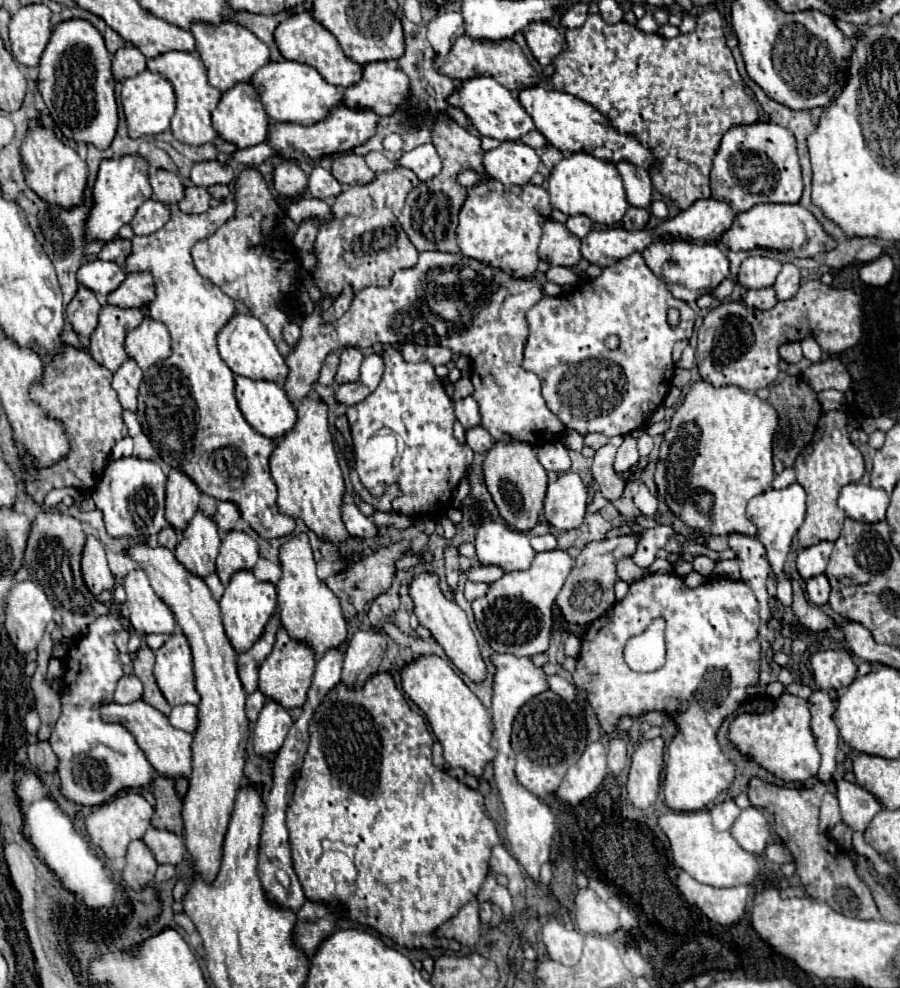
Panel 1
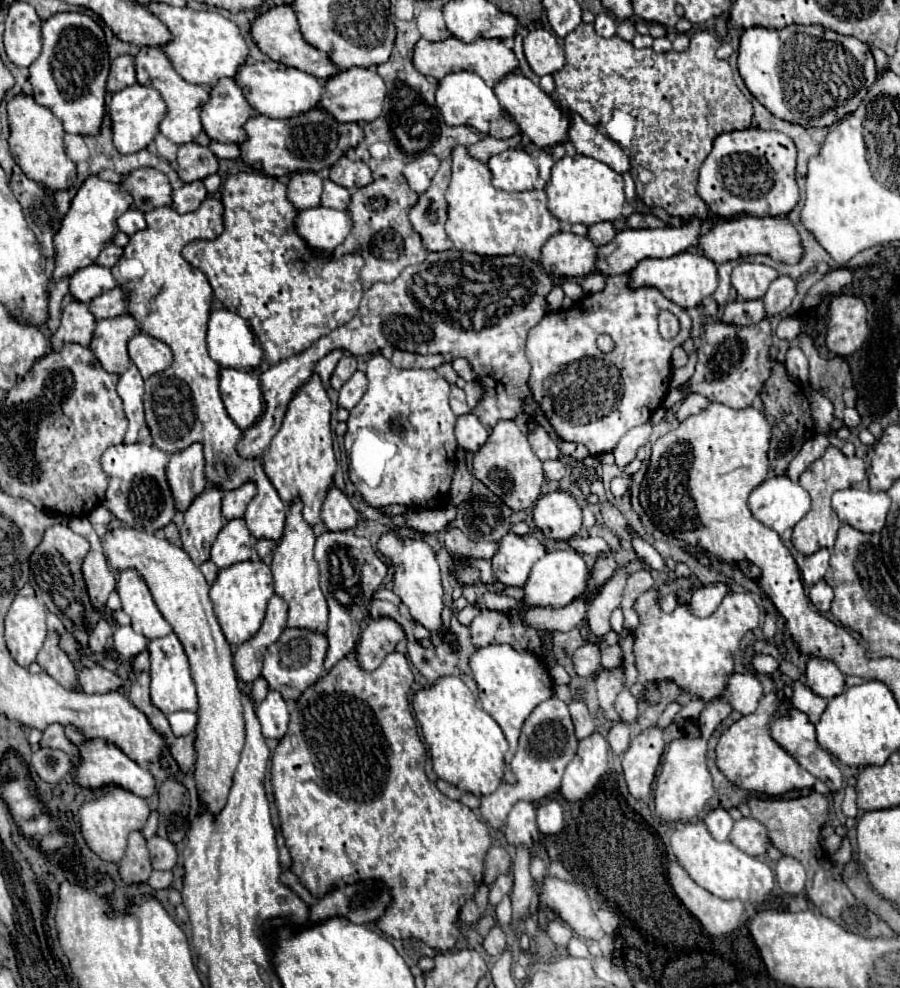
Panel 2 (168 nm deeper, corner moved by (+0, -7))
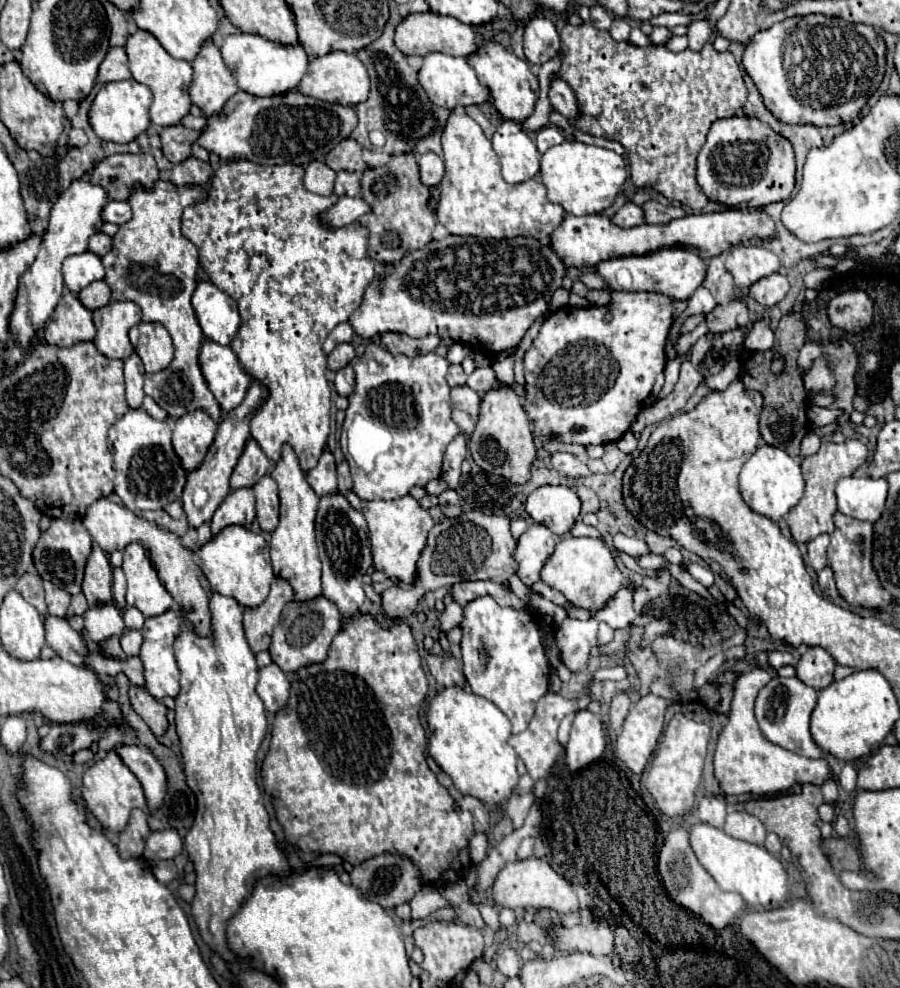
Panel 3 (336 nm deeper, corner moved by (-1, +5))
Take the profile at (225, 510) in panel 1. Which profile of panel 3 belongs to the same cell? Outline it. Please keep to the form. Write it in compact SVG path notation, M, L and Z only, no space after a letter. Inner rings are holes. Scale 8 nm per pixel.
M249 438L245 444L245 450L233 470L231 488L235 490L235 486L253 486L255 482L259 482L261 476L267 474L269 466L271 466L271 460L265 456L265 452L257 444L257 440Z

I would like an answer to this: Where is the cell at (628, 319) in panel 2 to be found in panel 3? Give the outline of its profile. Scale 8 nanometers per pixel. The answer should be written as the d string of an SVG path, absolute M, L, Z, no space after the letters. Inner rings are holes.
M611 292L611 306L589 306L589 308L573 308L573 306L565 306L555 310L541 326L537 338L533 340L531 348L525 352L523 356L523 372L525 372L525 402L523 408L531 420L531 430L533 436L541 438L541 440L555 440L561 444L609 444L609 442L617 442L635 422L637 414L643 408L645 398L649 398L655 378L659 372L663 372L665 368L665 340L669 336L669 328L673 324L673 300L669 300L663 294L655 294L655 292ZM605 314L611 314L611 320L605 320ZM573 426L581 426L581 432L571 432Z

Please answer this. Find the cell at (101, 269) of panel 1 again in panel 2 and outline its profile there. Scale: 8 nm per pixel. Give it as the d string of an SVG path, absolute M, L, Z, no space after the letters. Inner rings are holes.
M90 264L82 270L76 270L70 280L70 294L80 302L90 302L92 298L116 288L118 282L112 276L110 268Z

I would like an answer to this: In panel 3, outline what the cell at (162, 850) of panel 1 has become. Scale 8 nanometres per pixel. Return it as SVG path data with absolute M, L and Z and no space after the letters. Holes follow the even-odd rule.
M167 828L167 830L159 830L159 832L151 832L143 850L143 858L149 862L157 862L157 860L169 860L175 858L177 854L181 854L183 850L183 840L177 834L177 830Z

